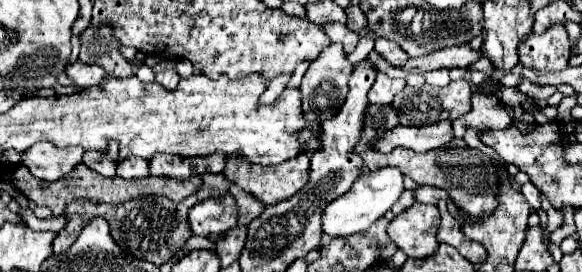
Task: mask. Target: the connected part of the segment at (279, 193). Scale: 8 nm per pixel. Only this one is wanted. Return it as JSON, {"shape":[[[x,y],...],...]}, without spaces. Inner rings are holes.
{"shape":[[[298,155],[298,157],[288,159],[280,163],[280,165],[265,167],[255,165],[255,173],[254,171],[248,171],[248,165],[240,165],[236,161],[226,161],[224,175],[238,189],[242,189],[242,191],[250,193],[252,197],[256,197],[264,207],[270,207],[270,205],[276,205],[280,201],[286,201],[286,199],[294,197],[308,183],[308,173],[310,173],[308,169],[310,169],[310,157],[308,155]]]}

